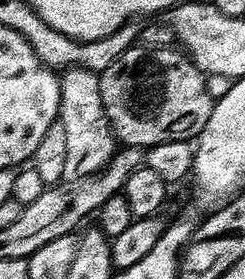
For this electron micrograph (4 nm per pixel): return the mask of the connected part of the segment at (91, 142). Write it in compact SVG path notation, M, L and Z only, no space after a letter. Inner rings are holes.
M69 67L59 75L59 123L65 125L66 152L63 179L90 179L115 156L117 140L101 101L99 75L89 69Z

